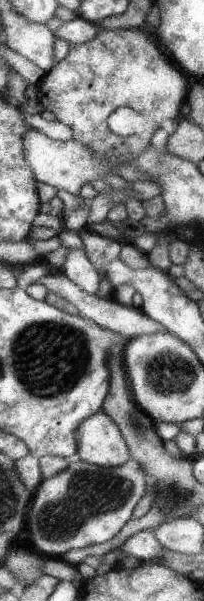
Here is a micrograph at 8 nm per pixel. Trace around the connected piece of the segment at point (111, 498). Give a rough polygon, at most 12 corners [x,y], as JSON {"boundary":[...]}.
{"boundary":[[75,459],[32,498],[47,558],[115,538],[149,492],[133,459]]}

